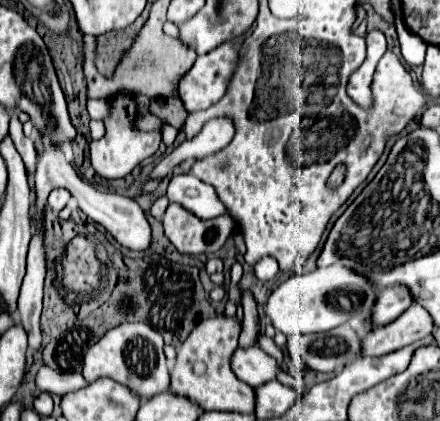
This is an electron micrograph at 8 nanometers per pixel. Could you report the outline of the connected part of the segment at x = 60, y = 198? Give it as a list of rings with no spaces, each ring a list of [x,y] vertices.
[[[54,189],[54,191],[48,195],[48,205],[50,205],[52,211],[58,213],[58,211],[62,211],[62,209],[66,207],[68,199],[70,199],[70,191],[68,191],[68,189]]]

